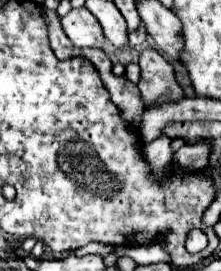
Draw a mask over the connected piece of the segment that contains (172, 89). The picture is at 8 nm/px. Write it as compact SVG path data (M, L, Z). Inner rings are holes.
M142 50L140 68L142 78L138 90L146 106L152 106L152 102L180 102L184 98L183 89L174 78L172 64L158 50Z

